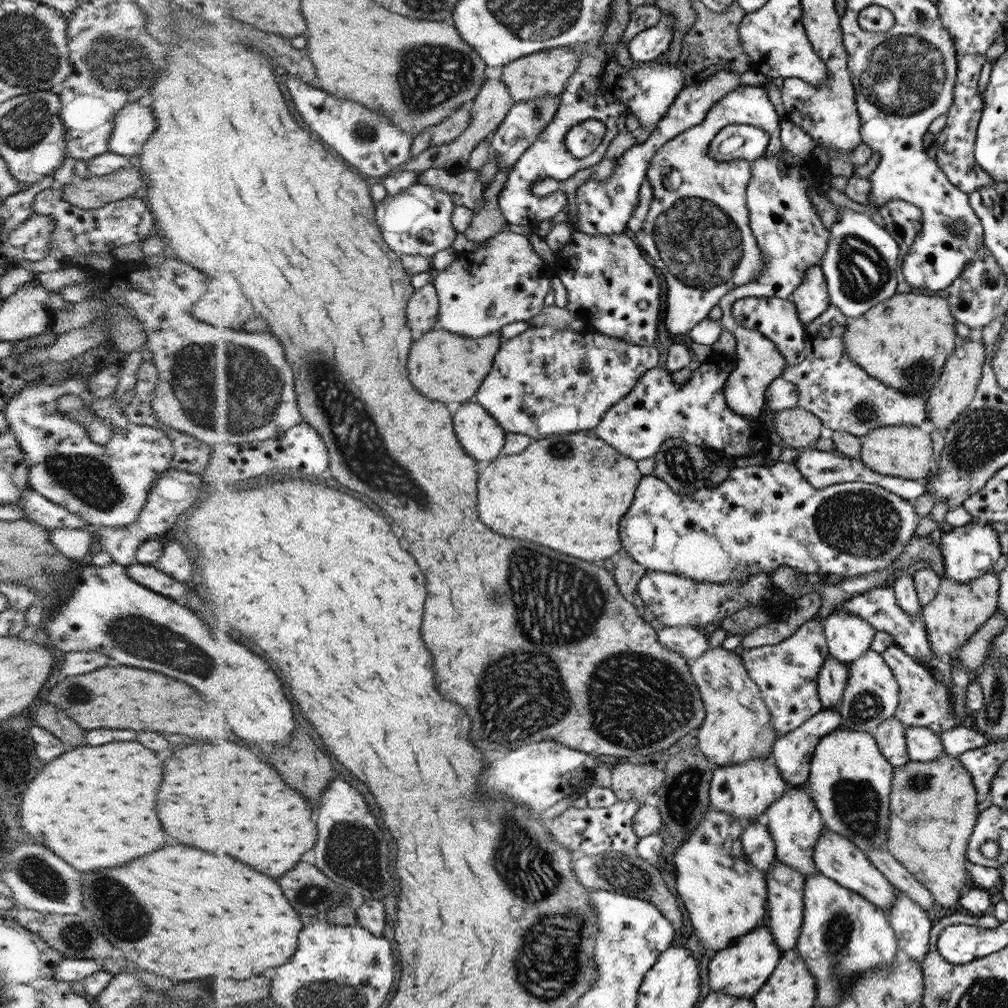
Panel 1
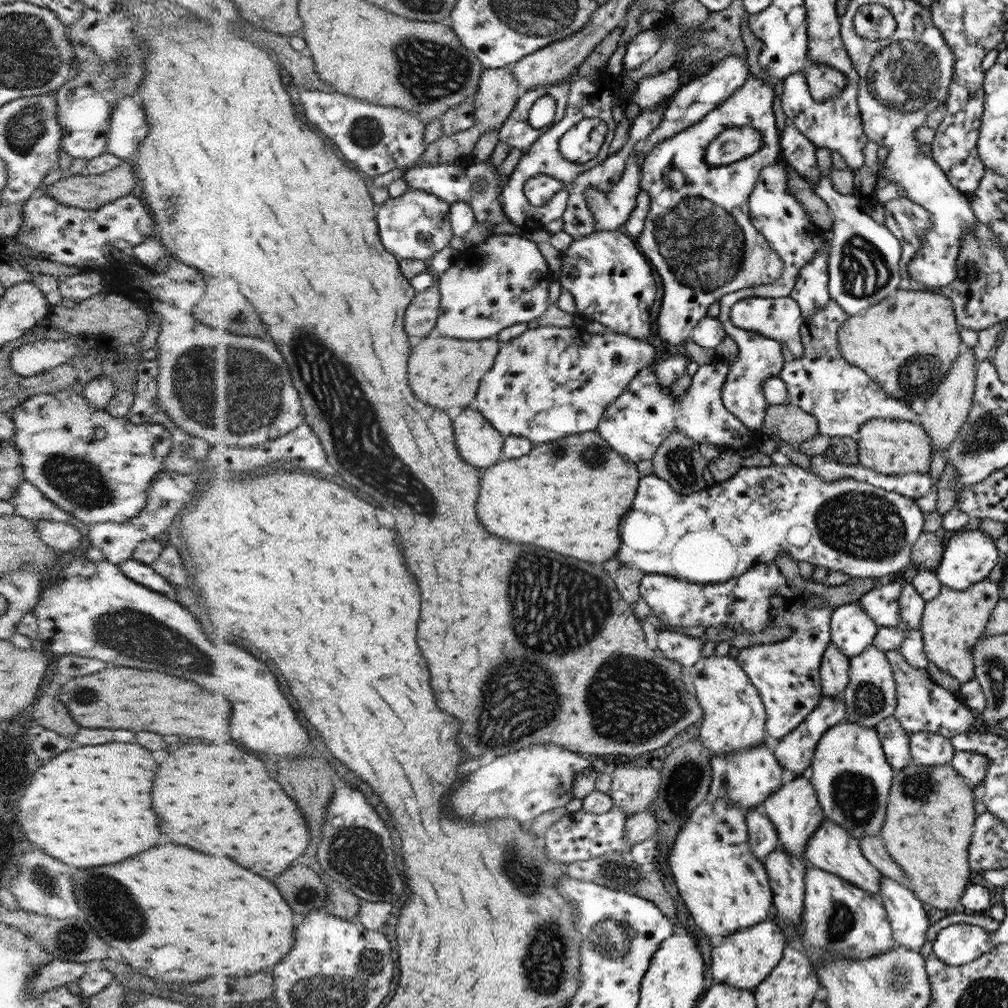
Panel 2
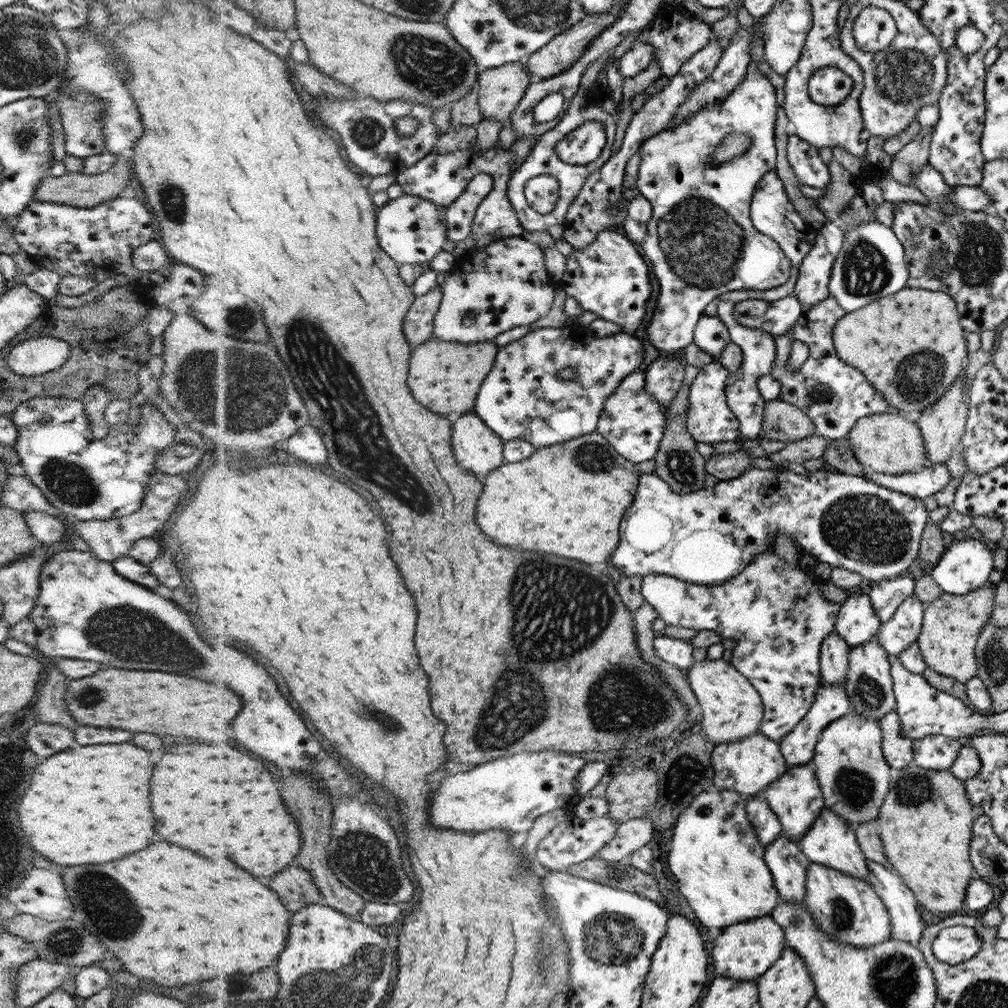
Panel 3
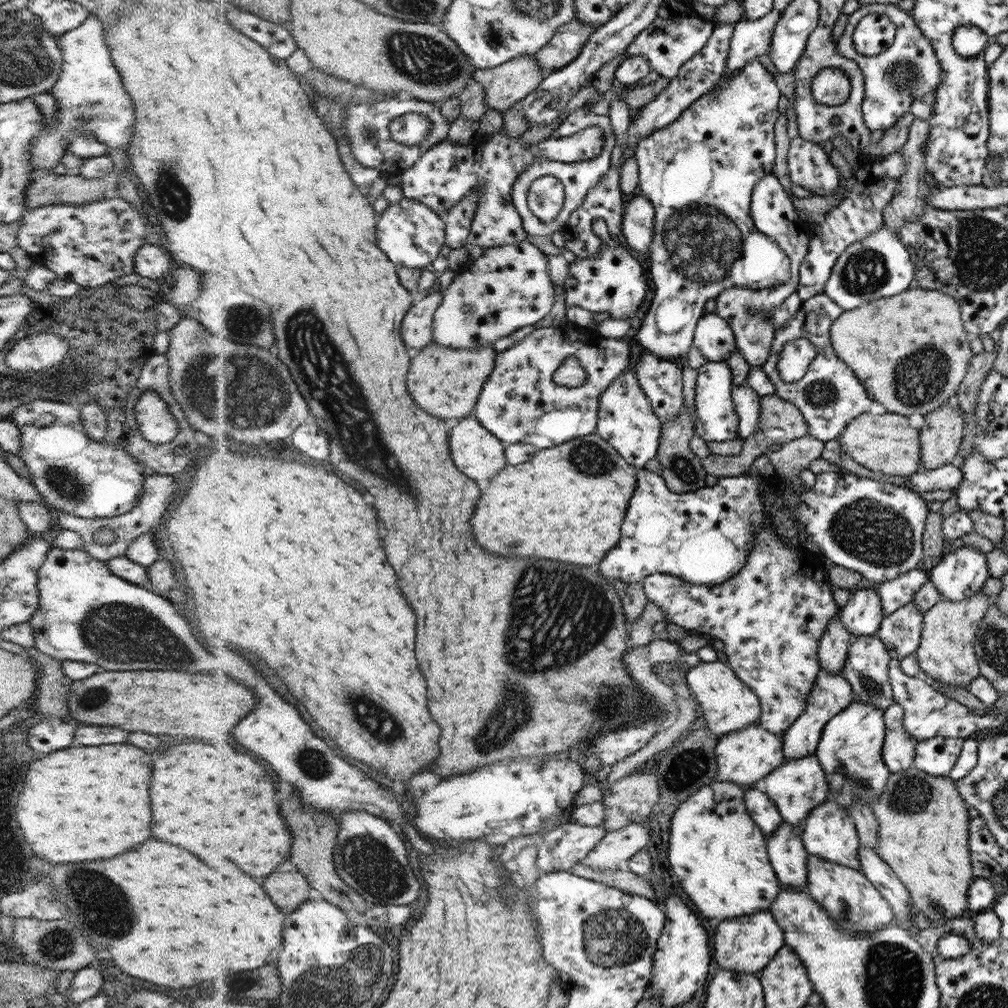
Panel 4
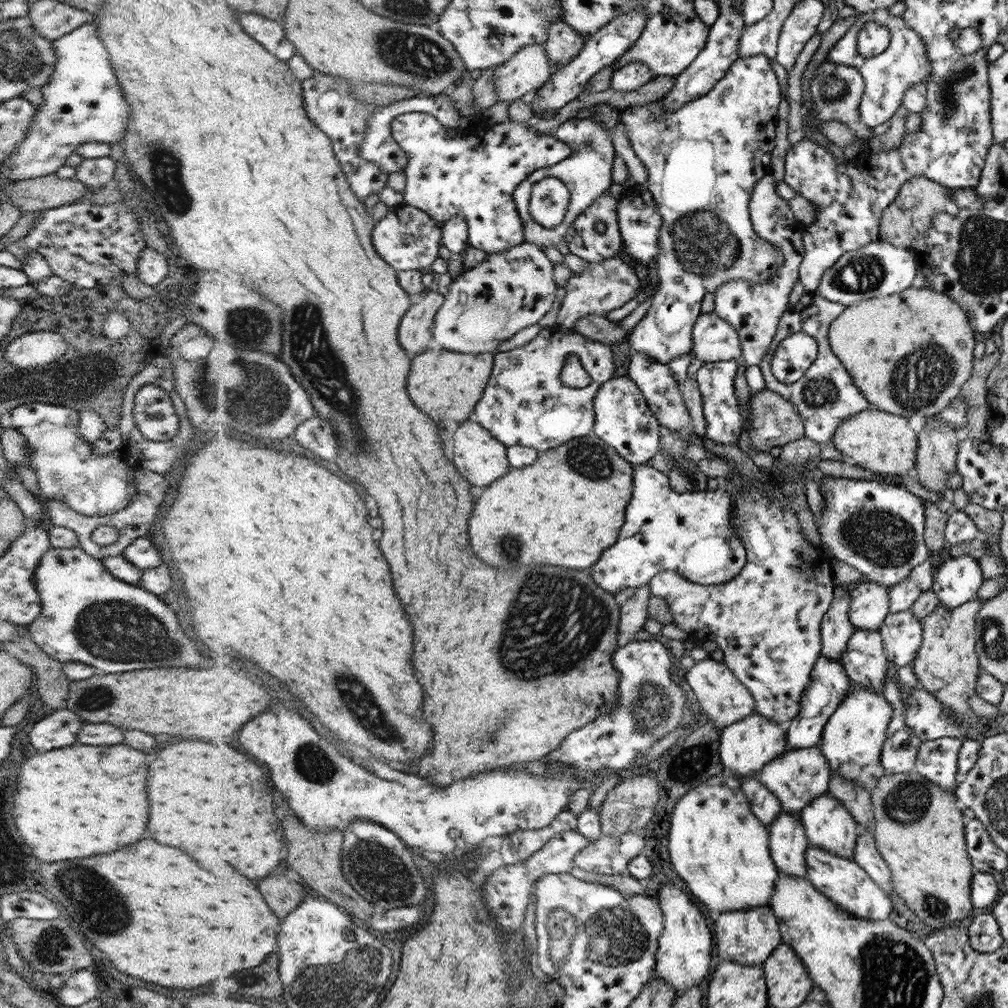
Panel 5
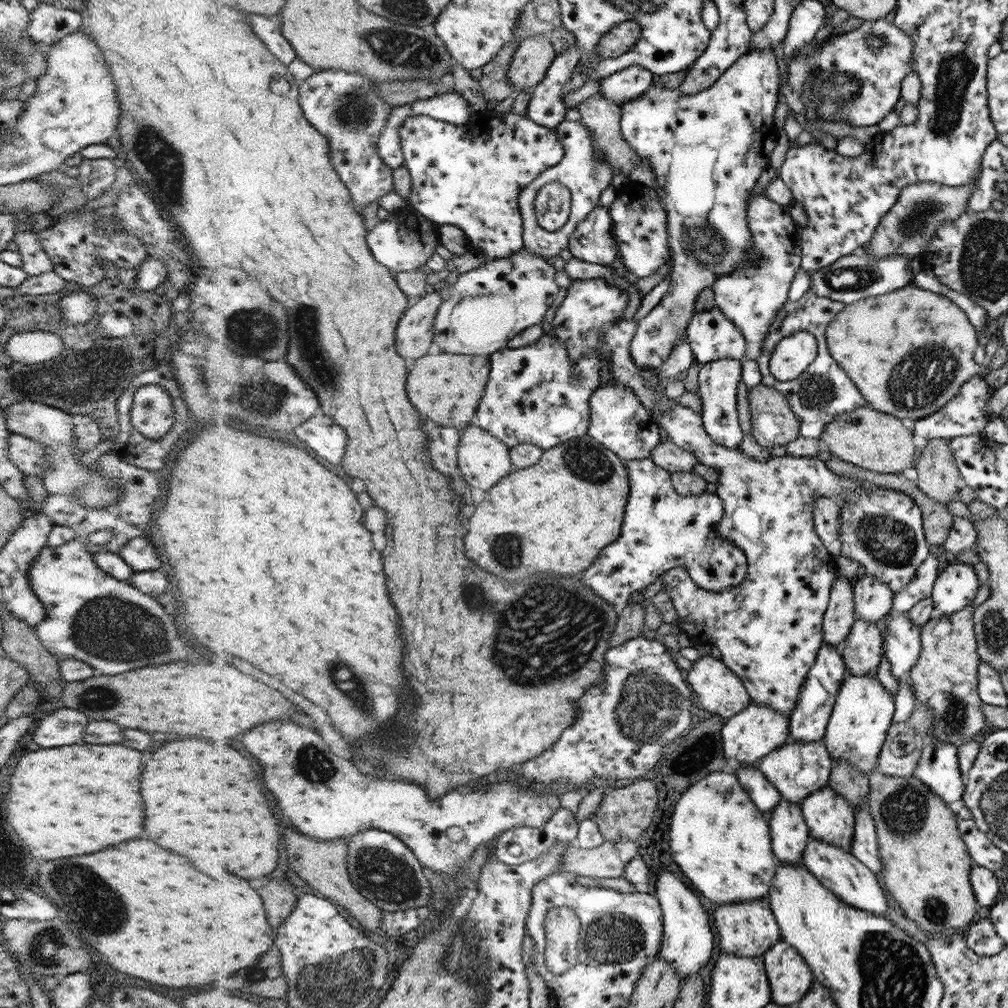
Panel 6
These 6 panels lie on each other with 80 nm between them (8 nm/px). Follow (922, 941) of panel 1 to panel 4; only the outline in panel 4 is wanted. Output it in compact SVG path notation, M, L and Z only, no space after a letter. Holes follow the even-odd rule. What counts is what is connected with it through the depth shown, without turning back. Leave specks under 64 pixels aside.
M861 845L859 857L862 862L861 872L868 877L869 881L872 881L872 884L883 893L884 898L891 904L895 914L893 923L906 929L906 932L912 936L912 932L916 932L917 929L910 930L913 929L911 927L912 919L909 915L912 904L905 885L900 882L890 866L880 859L877 851Z

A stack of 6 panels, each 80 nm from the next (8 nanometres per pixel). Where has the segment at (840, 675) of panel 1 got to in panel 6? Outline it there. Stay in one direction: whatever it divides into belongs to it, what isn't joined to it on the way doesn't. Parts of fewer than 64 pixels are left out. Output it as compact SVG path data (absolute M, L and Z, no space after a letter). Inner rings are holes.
M840 575L830 590L830 604L823 619L823 637L829 646L837 648L837 644L846 640L856 620L853 585L849 578Z

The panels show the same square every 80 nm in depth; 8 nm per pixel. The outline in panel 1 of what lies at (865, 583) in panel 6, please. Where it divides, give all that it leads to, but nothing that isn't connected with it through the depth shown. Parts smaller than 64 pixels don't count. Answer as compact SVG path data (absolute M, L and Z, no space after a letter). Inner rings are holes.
M840 611L830 614L824 621L828 656L836 657L837 661L850 666L866 651L871 650L877 629L861 616Z

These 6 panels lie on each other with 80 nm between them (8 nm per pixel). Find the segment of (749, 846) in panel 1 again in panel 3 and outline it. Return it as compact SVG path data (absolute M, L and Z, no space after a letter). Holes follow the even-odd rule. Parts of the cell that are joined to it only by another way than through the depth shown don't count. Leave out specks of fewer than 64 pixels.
M762 796L747 800L747 817L750 818L751 825L759 836L764 848L768 848L770 842L774 842L782 833L782 826L766 800Z

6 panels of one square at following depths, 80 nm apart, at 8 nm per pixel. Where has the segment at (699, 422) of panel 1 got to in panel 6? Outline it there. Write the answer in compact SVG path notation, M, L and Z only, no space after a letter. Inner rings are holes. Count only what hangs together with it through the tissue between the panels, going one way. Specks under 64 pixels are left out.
M732 359L718 360L714 362L701 363L698 373L698 393L702 402L702 414L704 428L712 440L724 445L730 450L736 450L742 442L742 428L738 421L736 410L736 395L738 394L738 383L742 379L741 361ZM610 382L606 386L599 387L590 400L591 418L587 434L614 452L624 462L650 457L655 451L655 446L662 440L659 435L660 426L654 414L642 406L639 396L635 394L632 393L632 389L628 389L624 385Z

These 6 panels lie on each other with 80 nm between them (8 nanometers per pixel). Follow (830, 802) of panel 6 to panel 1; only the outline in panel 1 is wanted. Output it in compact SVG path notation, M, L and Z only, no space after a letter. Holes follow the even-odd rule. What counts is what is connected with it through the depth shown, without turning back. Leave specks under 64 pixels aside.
M824 830L819 844L814 852L816 869L819 873L836 880L844 888L857 892L872 904L879 906L886 914L894 908L896 888L878 871L876 866L870 863L868 856L856 848L854 842L848 841L847 837L840 836L839 833Z

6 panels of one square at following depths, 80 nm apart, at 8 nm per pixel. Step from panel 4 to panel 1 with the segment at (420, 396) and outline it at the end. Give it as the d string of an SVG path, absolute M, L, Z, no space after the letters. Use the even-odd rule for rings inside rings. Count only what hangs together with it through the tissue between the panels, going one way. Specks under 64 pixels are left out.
M447 329L434 330L414 344L412 350L412 382L440 402L459 402L462 405L479 391L487 374L494 366L495 357L502 347L500 332L482 338L469 338Z

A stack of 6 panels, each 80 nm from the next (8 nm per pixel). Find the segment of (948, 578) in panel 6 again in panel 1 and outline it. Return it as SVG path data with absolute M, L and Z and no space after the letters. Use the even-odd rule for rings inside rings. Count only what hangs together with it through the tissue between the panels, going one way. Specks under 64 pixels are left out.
M971 521L958 528L945 528L939 544L945 570L942 578L949 578L960 584L966 584L991 572L992 566L1002 554L1000 534L995 531L994 525L988 522Z

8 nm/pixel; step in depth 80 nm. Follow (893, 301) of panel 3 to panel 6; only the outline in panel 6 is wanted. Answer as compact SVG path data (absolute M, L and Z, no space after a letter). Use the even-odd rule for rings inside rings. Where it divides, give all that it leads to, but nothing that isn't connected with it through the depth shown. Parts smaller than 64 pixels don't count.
M913 284L884 296L863 298L845 306L835 320L828 324L827 344L828 349L832 348L831 356L836 356L836 360L840 360L844 368L848 368L847 375L852 376L852 381L872 409L910 421L934 415L958 396L960 388L974 375L986 377L991 371L985 365L978 365L972 360L974 350L978 349L978 334L967 313L948 297Z

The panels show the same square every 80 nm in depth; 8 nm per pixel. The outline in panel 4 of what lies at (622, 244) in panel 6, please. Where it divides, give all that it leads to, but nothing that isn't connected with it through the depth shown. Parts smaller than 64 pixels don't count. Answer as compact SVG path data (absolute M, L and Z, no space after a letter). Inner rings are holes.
M634 193L624 201L621 236L636 252L646 254L655 236L655 205L641 193Z

